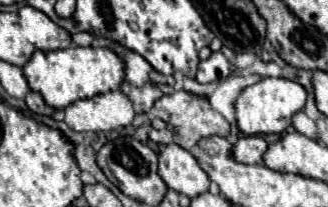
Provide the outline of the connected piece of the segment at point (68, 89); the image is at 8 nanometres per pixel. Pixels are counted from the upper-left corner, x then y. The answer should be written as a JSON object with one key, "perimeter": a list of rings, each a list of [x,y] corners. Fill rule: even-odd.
{"perimeter":[[[71,46],[67,50],[35,52],[33,58],[23,66],[23,74],[29,82],[29,88],[39,92],[49,106],[67,108],[77,100],[117,90],[125,80],[125,62],[109,48]]]}

